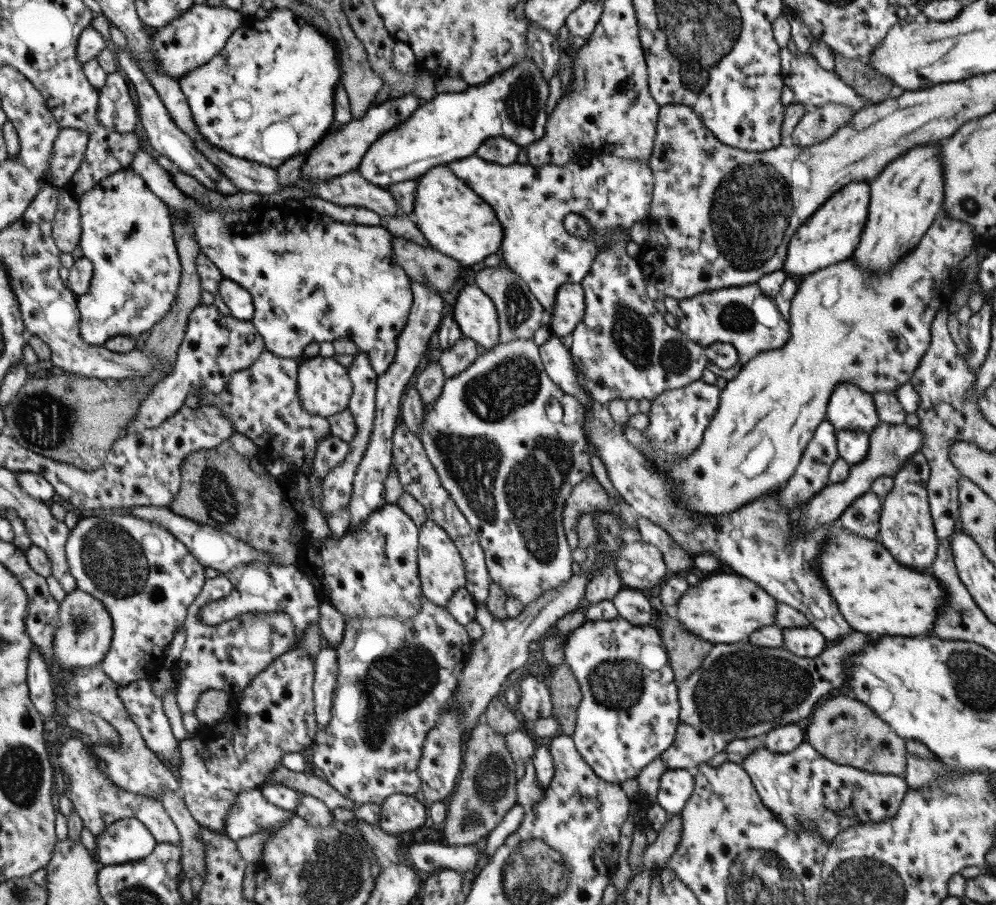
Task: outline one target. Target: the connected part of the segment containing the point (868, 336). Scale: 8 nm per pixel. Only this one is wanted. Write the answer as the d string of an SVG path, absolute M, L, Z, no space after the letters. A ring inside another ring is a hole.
M942 213L938 214L932 226L927 228L927 232L916 244L915 248L911 249L905 257L901 257L898 263L890 266L884 273L866 273L851 257L847 257L845 261L836 262L834 265L826 266L825 268L810 272L797 279L797 288L795 294L790 300L788 329L788 341L778 349L763 351L756 354L745 362L744 366L737 372L737 375L726 382L723 390L719 393L719 404L713 418L709 421L707 428L703 431L699 446L689 455L680 458L678 462L666 460L663 452L653 450L653 464L655 470L661 473L668 481L672 482L672 493L674 499L692 514L692 520L695 517L709 517L713 519L718 517L719 513L730 513L735 509L747 505L751 500L758 496L767 494L769 491L775 491L777 487L783 485L786 480L793 474L793 471L798 465L803 449L810 441L817 425L826 418L826 406L828 398L831 396L832 390L842 382L850 382L872 395L875 392L893 392L898 386L909 383L913 371L918 366L920 358L927 350L930 343L930 322L939 310L946 308L950 303L951 297L956 289L959 289L962 284L964 274L962 273L962 260L970 255L972 245L976 244L971 232L971 226L967 226L964 222L946 217Z

